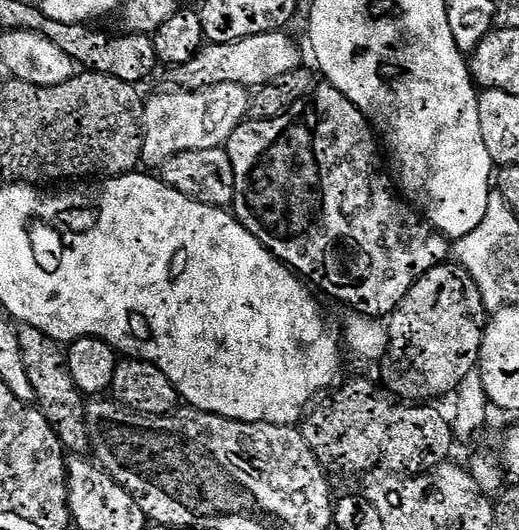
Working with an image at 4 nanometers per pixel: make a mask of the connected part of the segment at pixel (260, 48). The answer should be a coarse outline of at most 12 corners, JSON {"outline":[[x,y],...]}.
{"outline":[[277,31],[205,44],[171,70],[181,89],[268,85],[301,68]]}

